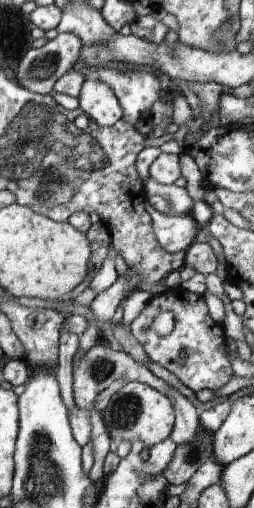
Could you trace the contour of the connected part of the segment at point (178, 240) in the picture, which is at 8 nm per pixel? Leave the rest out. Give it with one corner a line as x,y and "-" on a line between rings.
149,203
145,205
153,219
153,229
157,240
164,250
176,253
187,250
195,241
196,230
201,225
193,218
192,213
168,216
155,210

